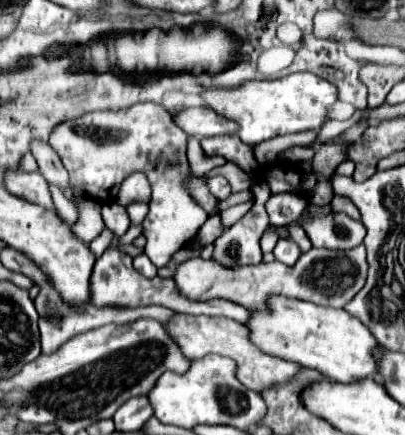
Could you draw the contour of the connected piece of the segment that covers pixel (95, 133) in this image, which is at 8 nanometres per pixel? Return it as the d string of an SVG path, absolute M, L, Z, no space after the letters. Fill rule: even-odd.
M145 102L117 112L89 112L79 120L55 128L49 142L59 152L63 166L71 176L71 184L83 184L85 192L101 204L105 204L105 200L115 200L113 196L127 174L135 170L149 174L153 192L149 212L142 225L147 238L145 254L157 268L165 266L179 248L191 242L207 220L207 212L191 200L183 182L179 182L179 166L185 166L187 162L187 134L159 104Z

